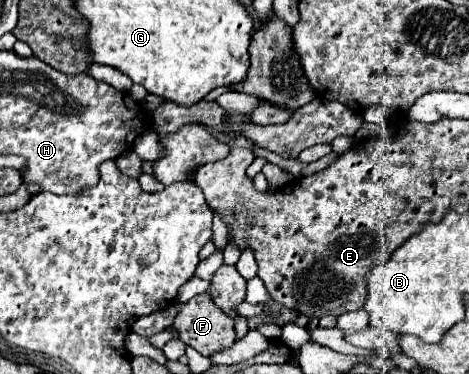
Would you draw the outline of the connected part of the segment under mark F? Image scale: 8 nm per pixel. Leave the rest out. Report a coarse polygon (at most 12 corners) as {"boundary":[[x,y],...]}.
{"boundary":[[208,295],[184,303],[180,339],[206,357],[236,341],[234,319]]}

